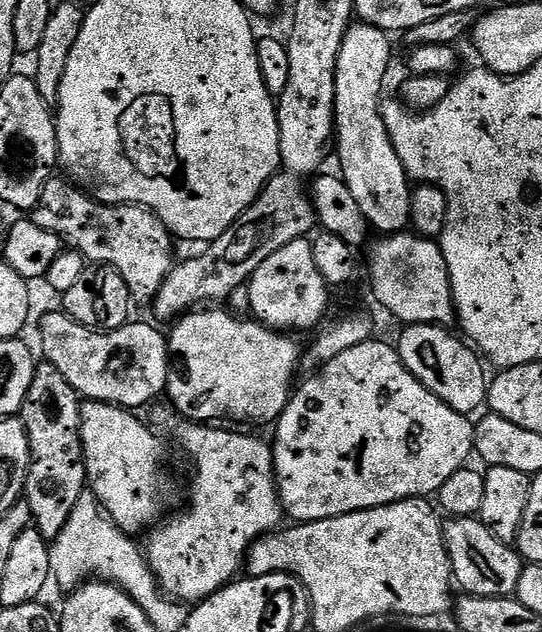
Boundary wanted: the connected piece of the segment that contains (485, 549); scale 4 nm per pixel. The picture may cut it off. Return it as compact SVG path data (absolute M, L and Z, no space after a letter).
M474 517L451 519L443 525L443 542L451 560L451 576L454 584L463 588L464 594L473 597L514 597L517 579L521 579L524 567L522 556L508 547Z

